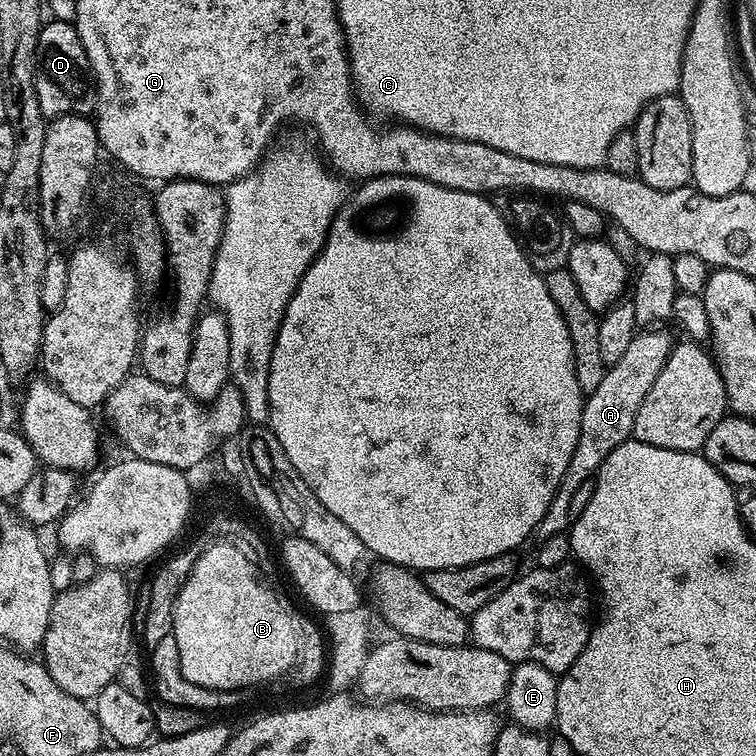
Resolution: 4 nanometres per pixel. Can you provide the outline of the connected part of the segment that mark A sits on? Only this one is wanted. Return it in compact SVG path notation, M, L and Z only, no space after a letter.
M640 330L630 342L623 358L618 358L605 371L598 390L587 393L582 410L582 422L578 430L578 446L574 446L574 454L570 458L570 466L566 466L566 474L550 502L550 510L542 514L542 522L538 522L535 535L540 540L551 536L563 536L571 529L574 519L572 503L580 492L580 487L599 472L602 462L614 454L618 446L628 441L634 430L634 418L638 418L638 409L650 394L650 386L654 386L658 374L662 374L662 366L666 366L666 358L670 358L674 337L664 330Z

